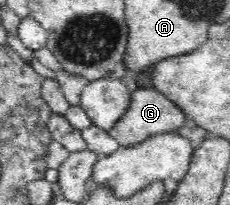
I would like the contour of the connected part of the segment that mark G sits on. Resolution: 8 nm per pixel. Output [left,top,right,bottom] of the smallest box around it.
[109,88,189,147]

